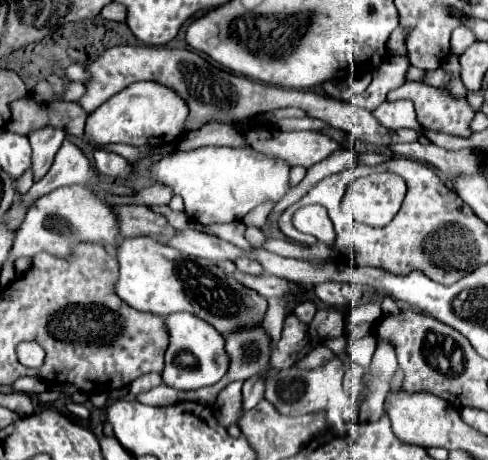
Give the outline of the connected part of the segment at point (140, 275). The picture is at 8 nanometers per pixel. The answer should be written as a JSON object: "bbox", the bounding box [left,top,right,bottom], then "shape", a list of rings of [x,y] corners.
{"bbox":[114,236,266,336],"shape":[[[134,236],[116,246],[120,276],[114,286],[116,294],[132,308],[168,316],[170,312],[192,312],[212,324],[222,336],[238,324],[260,324],[266,312],[266,300],[250,288],[242,288],[222,268],[206,258],[186,256],[170,246],[158,244],[152,236]]]}

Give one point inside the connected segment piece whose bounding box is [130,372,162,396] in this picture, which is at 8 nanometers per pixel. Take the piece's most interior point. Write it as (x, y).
(149, 380)

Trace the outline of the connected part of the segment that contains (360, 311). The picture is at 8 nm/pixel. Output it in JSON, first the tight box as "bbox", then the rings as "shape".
{"bbox":[348,302,382,326],"shape":[[[368,302],[368,304],[358,304],[352,314],[348,316],[350,324],[348,326],[354,326],[354,324],[360,324],[360,322],[374,322],[382,316],[382,308],[380,308],[380,302]]]}

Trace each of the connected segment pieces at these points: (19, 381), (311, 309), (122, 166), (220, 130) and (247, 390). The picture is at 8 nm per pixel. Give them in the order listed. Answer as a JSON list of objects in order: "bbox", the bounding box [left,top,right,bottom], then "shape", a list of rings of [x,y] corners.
[{"bbox":[10,376,46,394],"shape":[[[20,376],[16,378],[10,388],[14,392],[24,392],[24,394],[40,394],[46,390],[46,382],[44,380],[36,380],[36,378],[26,378],[26,376]]]},{"bbox":[294,302,316,324],"shape":[[[302,302],[302,304],[298,304],[298,306],[294,308],[294,314],[298,316],[300,322],[310,324],[310,320],[312,320],[314,314],[316,314],[316,306],[314,306],[312,302]]]},{"bbox":[94,150,130,176],"shape":[[[96,150],[94,152],[94,166],[100,174],[106,174],[106,176],[126,176],[130,172],[130,164],[114,154],[114,152],[106,152],[106,150]]]},{"bbox":[180,122,246,150],"shape":[[[212,122],[194,132],[188,132],[180,142],[180,150],[194,150],[200,146],[246,146],[244,136],[234,130],[232,124]]]},{"bbox":[242,376,264,412],"shape":[[[254,376],[244,382],[244,398],[242,398],[242,412],[252,410],[264,398],[264,382],[260,376]]]}]

